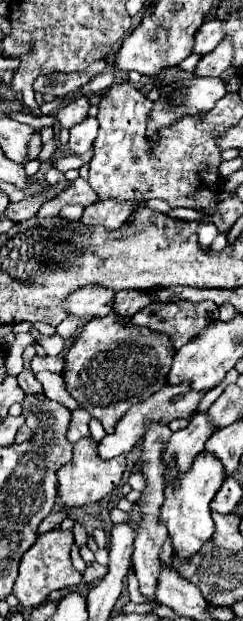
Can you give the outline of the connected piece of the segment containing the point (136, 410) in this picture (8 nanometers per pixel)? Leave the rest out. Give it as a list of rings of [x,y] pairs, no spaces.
[[[160,389],[158,393],[154,393],[152,397],[148,397],[146,401],[142,403],[136,403],[132,405],[132,409],[128,409],[128,413],[116,423],[116,429],[114,433],[106,435],[100,443],[98,443],[98,455],[102,459],[112,459],[112,457],[118,457],[118,455],[126,455],[132,451],[132,447],[136,447],[142,439],[144,439],[144,433],[146,433],[146,425],[148,423],[160,423],[160,425],[168,425],[170,421],[174,419],[180,419],[180,417],[190,417],[192,411],[196,409],[198,401],[202,399],[200,393],[184,393],[184,397],[180,401],[176,401],[176,405],[170,403],[170,399],[180,393],[180,389]]]

